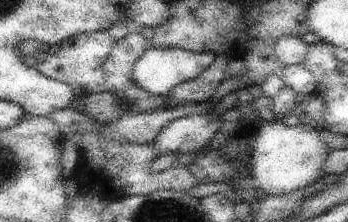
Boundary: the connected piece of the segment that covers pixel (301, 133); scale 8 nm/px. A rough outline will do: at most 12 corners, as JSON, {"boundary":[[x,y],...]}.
{"boundary":[[265,121],[252,148],[260,193],[324,176],[331,148],[312,124]]}

